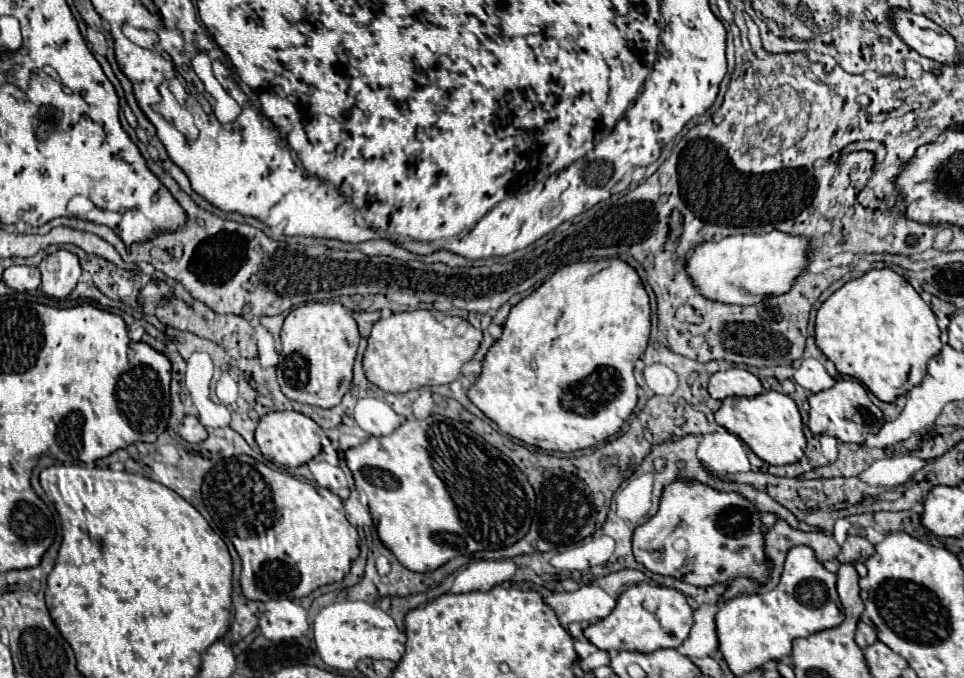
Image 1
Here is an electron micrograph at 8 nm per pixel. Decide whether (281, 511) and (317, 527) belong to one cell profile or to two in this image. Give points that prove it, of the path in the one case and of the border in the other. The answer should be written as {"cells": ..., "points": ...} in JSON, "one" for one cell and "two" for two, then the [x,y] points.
{"cells":"one","points":[[304,524]]}

